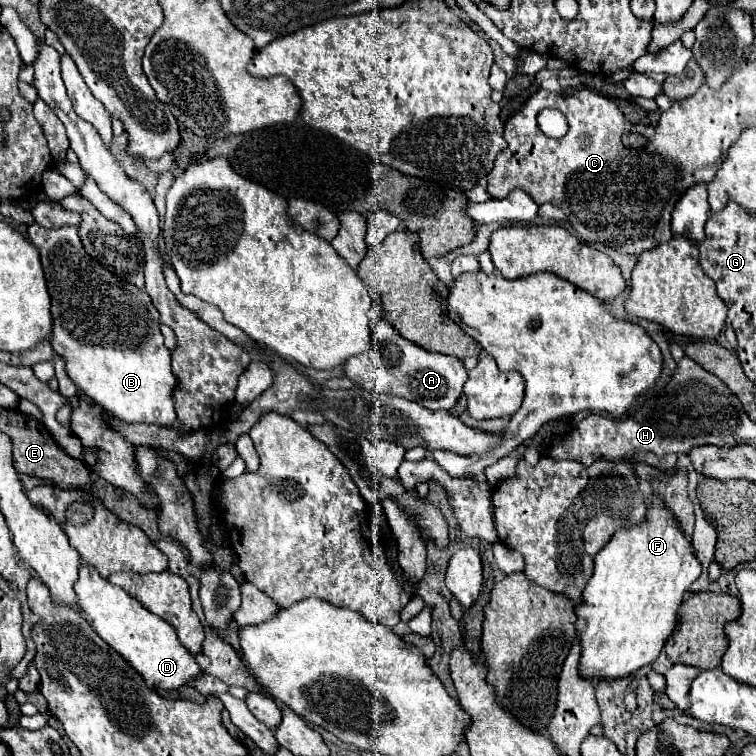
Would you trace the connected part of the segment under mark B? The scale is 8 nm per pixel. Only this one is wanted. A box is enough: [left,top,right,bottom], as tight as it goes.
[28,222,180,426]

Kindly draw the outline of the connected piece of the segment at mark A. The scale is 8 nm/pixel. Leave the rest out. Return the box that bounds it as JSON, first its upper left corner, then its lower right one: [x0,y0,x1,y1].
[344,320,468,410]

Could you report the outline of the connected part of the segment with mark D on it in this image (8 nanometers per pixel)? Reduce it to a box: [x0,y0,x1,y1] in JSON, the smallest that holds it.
[74,560,200,688]

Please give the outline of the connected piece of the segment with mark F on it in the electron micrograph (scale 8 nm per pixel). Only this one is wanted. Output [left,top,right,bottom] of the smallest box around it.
[576,496,700,680]

